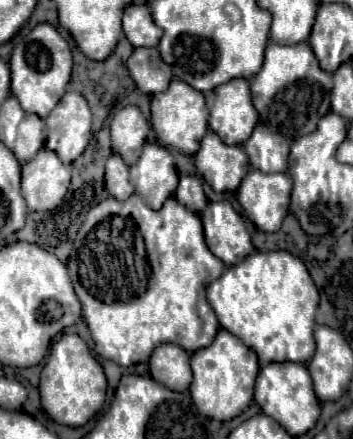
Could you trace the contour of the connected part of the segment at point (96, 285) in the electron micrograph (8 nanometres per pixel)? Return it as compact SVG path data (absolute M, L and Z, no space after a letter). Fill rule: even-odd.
M137 194L125 202L107 198L103 204L105 220L85 236L85 242L83 236L81 242L77 240L73 256L67 262L75 294L83 304L83 318L95 342L95 352L119 366L131 366L147 362L157 344L173 342L187 352L209 346L219 330L219 322L205 298L205 288L225 272L225 264L209 252L201 218L189 212L175 198L169 198L161 208L163 226L159 236L145 236L145 228L149 228L149 220L153 220L153 210ZM137 228L145 238L147 258L143 256L143 248L137 244ZM87 238L93 238L93 244L99 248L105 244L107 252L91 250Z

